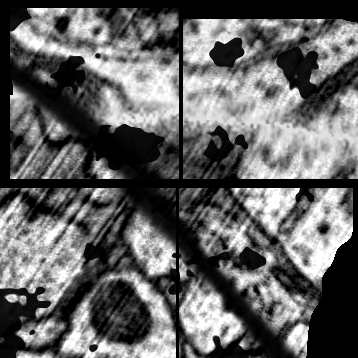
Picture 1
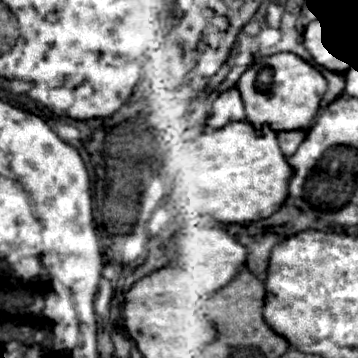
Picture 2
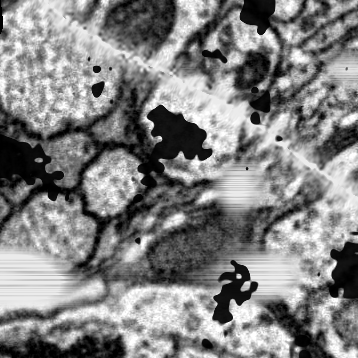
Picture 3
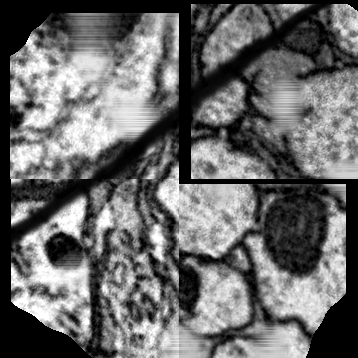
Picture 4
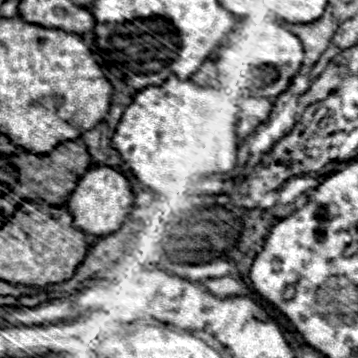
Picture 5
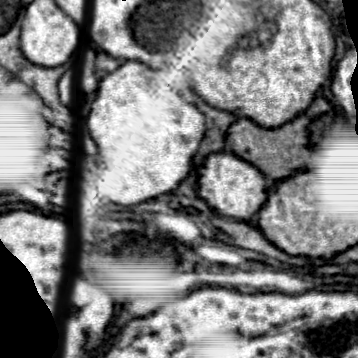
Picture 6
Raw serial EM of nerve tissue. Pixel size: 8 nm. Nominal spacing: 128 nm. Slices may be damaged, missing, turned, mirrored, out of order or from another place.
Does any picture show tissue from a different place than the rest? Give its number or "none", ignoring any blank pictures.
none

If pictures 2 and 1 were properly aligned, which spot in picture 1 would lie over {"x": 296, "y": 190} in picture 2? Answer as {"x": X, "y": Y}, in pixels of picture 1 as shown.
{"x": 133, "y": 269}

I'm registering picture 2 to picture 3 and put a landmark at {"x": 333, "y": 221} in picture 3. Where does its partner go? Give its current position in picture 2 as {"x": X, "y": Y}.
{"x": 108, "y": 38}

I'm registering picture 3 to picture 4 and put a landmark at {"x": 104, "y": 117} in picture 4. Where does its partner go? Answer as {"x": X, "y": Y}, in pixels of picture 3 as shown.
{"x": 171, "y": 311}

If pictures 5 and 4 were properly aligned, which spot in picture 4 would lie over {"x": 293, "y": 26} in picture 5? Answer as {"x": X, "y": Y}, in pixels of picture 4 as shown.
{"x": 211, "y": 342}

